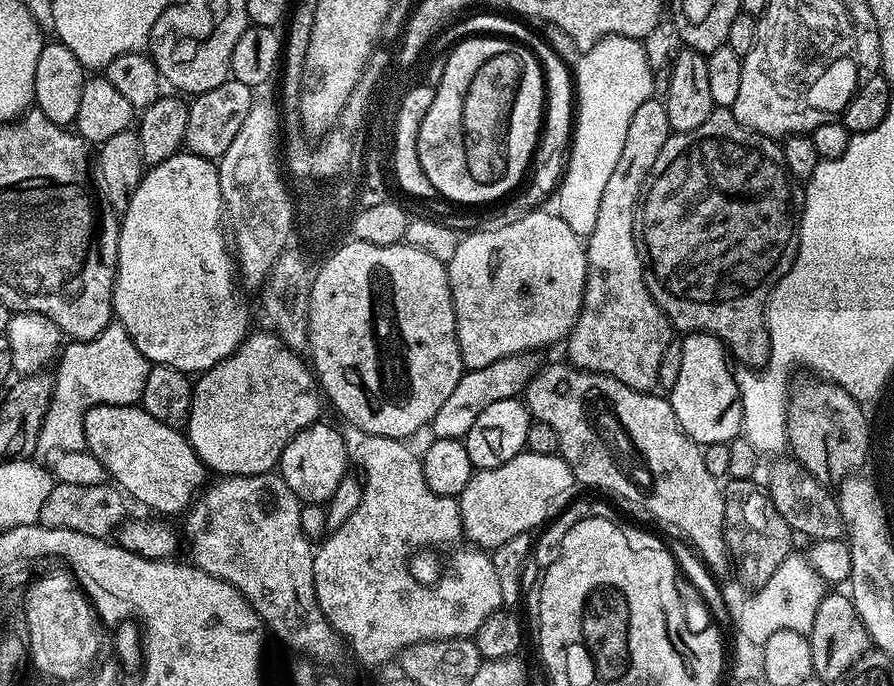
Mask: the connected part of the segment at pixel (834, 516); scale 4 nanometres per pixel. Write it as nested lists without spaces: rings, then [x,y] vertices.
[[[793,458],[780,460],[772,468],[768,476],[766,491],[778,514],[786,518],[793,533],[809,536],[809,541],[838,539],[845,535],[844,519],[840,513],[840,501],[835,495],[827,492],[826,484],[819,481],[804,469],[799,461]]]

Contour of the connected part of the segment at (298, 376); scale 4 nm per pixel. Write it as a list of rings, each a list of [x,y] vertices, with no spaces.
[[[253,331],[224,360],[218,361],[207,372],[199,373],[192,389],[186,435],[205,469],[212,471],[213,468],[220,472],[216,474],[221,477],[271,473],[279,465],[284,447],[302,429],[309,428],[321,419],[322,392],[313,369],[297,349],[288,348],[275,332],[263,331]]]

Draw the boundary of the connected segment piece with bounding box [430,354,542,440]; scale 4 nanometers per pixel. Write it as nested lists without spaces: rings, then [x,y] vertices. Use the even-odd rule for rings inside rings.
[[[535,355],[507,356],[506,359],[494,362],[485,368],[465,371],[458,386],[454,386],[450,398],[446,398],[446,402],[442,402],[442,406],[438,409],[438,414],[434,414],[430,425],[430,431],[433,432],[431,435],[438,440],[459,440],[467,436],[470,426],[474,426],[474,418],[478,418],[478,414],[486,410],[486,406],[492,405],[493,402],[519,397],[542,367],[541,361],[536,361],[532,356]]]

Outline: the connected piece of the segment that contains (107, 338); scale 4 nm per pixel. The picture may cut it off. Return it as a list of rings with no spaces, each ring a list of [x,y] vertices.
[[[112,322],[93,339],[67,343],[59,353],[55,368],[56,376],[36,438],[36,448],[44,454],[85,449],[85,415],[96,405],[139,403],[151,363],[134,345],[125,328]]]

